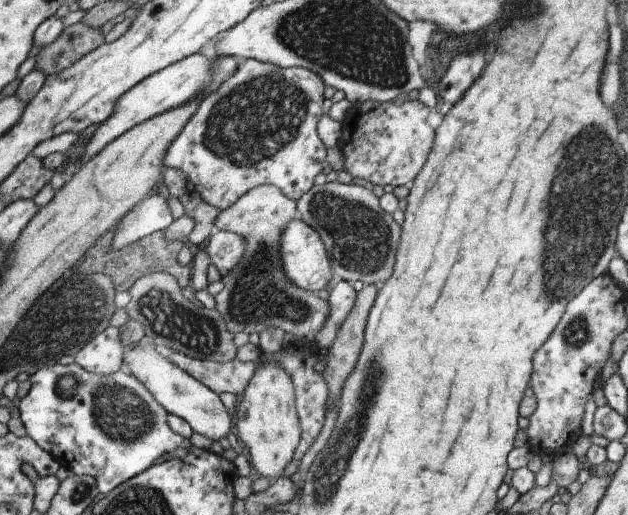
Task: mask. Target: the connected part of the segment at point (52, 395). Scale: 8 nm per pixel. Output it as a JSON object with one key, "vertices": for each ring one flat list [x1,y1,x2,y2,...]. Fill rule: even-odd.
{"vertices":[[75,362,67,365,61,365,59,363,49,364,48,366,42,366,40,369,29,377,31,384,30,392,21,399,18,408,20,411,20,419,26,428,27,435,31,436,45,451,52,453,61,465,70,469,74,474,87,474,93,476,96,479,97,485,101,490,102,495,111,493,113,489,124,482,126,479,132,478,134,475,141,473,144,469,153,465,155,462,160,461,163,457,167,456,167,453,176,447,190,447,187,438,172,433,167,429,165,425,166,411,152,398,152,395,139,383,131,374,119,369,106,376,100,376,96,373,85,371,81,366,78,366]]}

